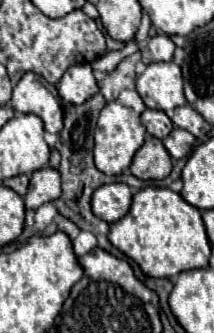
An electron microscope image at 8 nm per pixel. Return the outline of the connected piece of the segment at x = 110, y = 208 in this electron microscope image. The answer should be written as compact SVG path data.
M126 183L102 185L92 195L92 211L106 223L122 219L132 203L132 189Z

